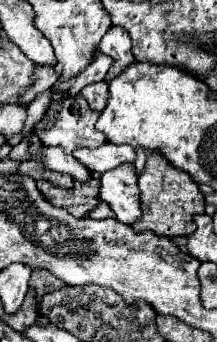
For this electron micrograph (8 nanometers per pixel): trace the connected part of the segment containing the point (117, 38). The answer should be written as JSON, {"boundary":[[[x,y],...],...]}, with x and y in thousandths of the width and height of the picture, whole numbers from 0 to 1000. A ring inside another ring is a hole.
{"boundary":[[[507,82],[470,111],[452,146],[525,175],[498,216],[553,216],[618,181],[618,164],[599,152],[599,105],[581,105],[571,82]]]}

